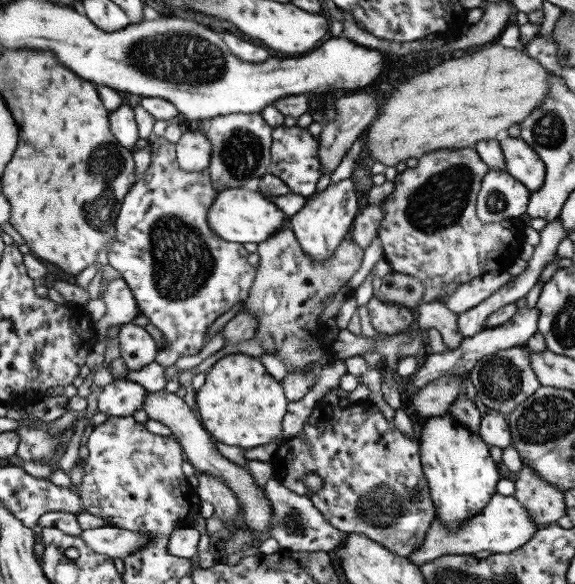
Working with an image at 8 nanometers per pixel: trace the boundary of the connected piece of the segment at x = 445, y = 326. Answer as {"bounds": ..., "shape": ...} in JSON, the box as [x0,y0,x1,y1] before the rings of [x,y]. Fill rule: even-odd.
{"bounds":[415,301,464,350],"shape":[[[421,301],[415,313],[416,323],[420,329],[437,329],[450,350],[460,346],[464,337],[458,330],[457,315],[448,310],[441,301]]]}

